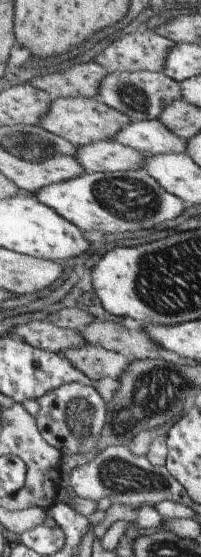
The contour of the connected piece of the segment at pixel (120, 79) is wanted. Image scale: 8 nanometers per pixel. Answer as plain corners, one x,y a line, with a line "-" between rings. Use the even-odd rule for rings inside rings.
112,71
102,80
98,96
104,103
128,116
132,121
159,119
166,106
183,99
182,88
175,79
162,72
146,71

